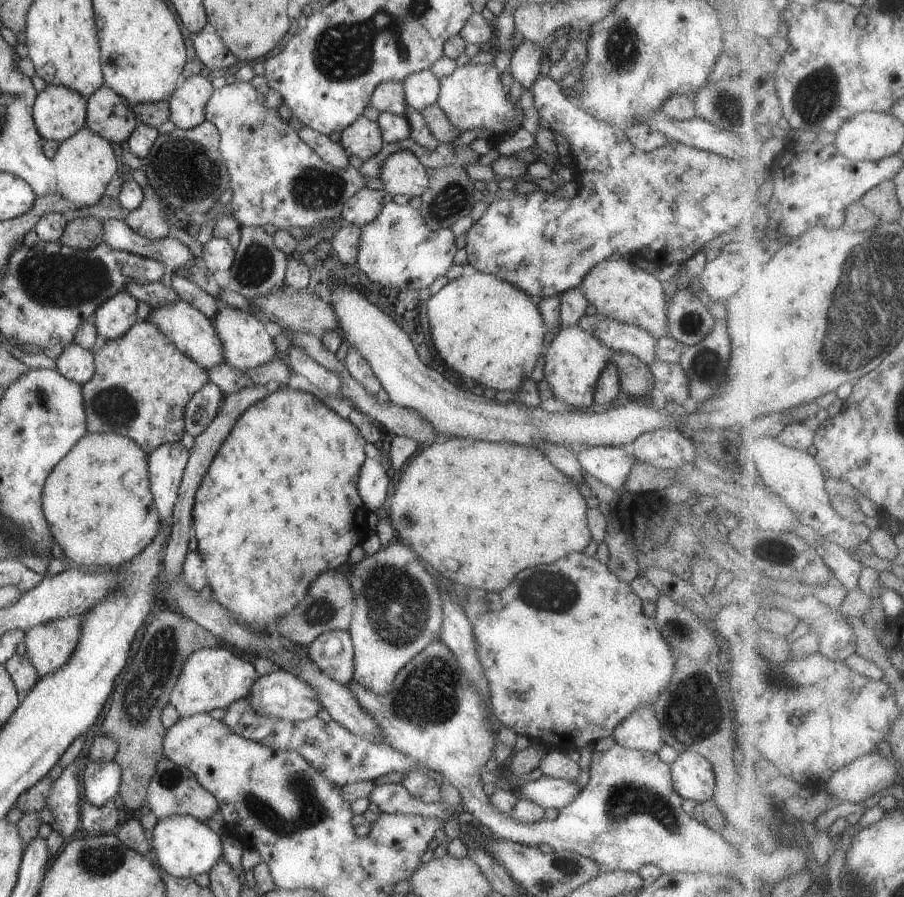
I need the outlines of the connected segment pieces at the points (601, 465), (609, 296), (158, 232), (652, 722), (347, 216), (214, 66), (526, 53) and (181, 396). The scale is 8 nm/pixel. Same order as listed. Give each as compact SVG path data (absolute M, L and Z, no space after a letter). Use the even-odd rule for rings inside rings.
M592 447L581 450L577 459L584 472L607 484L612 490L624 491L624 484L636 458L629 447Z
M623 257L617 260L602 260L584 275L578 288L601 315L638 325L650 331L657 339L668 334L664 293L666 284L631 260L624 260Z
M146 185L142 204L127 212L123 221L145 239L157 241L168 236L171 224L167 211L161 196L150 185Z
M650 705L636 707L611 735L619 745L642 752L656 753L664 744L659 720Z
M368 187L361 188L352 198L349 198L341 210L340 219L346 224L363 227L370 224L385 205L382 198L386 195L384 190Z
M200 31L192 37L193 45L196 50L196 56L198 60L204 64L204 71L206 68L210 70L222 70L222 68L230 68L233 64L238 61L237 58L232 54L226 46L224 46L223 40L216 34L216 32Z
M523 40L522 46L516 49L511 56L510 72L514 80L520 82L526 90L531 90L532 85L541 74L539 56L542 56L541 45L529 40Z
M136 321L126 334L116 340L106 341L103 348L95 353L94 374L86 384L81 385L88 433L127 436L147 455L164 443L181 442L185 433L186 403L208 382L207 370L182 354L152 321Z

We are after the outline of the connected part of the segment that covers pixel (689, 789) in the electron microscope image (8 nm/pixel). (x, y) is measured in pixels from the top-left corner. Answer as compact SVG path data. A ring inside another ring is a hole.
M684 751L670 765L675 791L684 799L703 803L714 798L714 771L709 760L692 751Z

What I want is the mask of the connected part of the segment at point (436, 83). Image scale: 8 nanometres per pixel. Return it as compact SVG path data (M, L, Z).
M432 69L409 74L403 81L407 106L421 111L437 102L441 82Z

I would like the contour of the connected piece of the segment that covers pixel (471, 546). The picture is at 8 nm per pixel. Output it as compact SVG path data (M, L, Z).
M449 437L423 446L423 450L410 460L404 468L404 474L400 476L400 482L394 490L394 495L387 506L388 518L392 520L393 527L397 532L397 540L406 542L414 548L414 552L426 560L436 572L449 580L451 583L459 584L464 588L476 587L487 591L501 591L506 588L512 578L530 566L555 565L563 561L566 555L582 553L582 550L593 540L587 523L586 500L580 493L576 484L566 473L560 472L554 463L538 447L525 447L512 443L493 443L490 441L479 441L470 437Z

